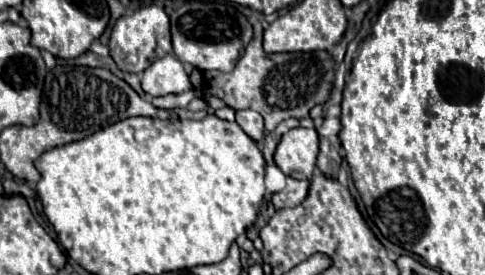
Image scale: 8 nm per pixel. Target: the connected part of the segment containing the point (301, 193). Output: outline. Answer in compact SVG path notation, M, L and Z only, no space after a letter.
M289 177L287 179L287 187L279 193L273 195L271 203L275 205L275 209L283 209L283 207L297 207L305 201L309 193L309 181L299 181L299 179L293 179Z

